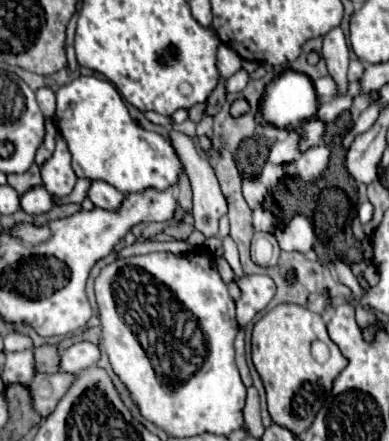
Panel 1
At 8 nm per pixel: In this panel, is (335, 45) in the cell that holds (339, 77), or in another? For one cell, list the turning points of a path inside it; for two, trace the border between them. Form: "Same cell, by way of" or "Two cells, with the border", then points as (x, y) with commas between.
Same cell, by way of (334, 61)

